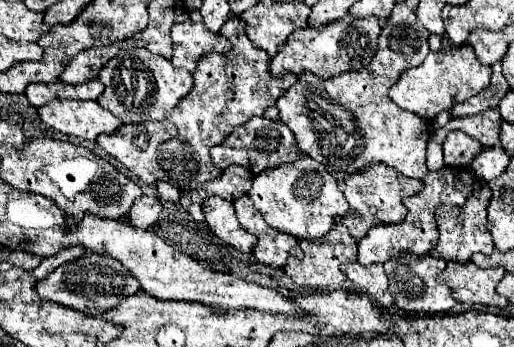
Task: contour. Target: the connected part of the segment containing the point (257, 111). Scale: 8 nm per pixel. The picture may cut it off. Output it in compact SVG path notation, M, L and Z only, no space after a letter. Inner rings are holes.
M250 40L232 42L230 54L210 54L202 58L202 66L196 66L190 94L184 96L162 122L120 126L116 134L100 134L96 142L144 184L164 180L180 190L194 190L220 176L220 170L216 170L210 160L210 146L220 144L236 126L242 126L252 116L260 116L268 106L276 104L298 80L296 74L282 74L280 78L268 74L270 60L272 58ZM170 140L180 140L186 148L164 148L162 144Z

